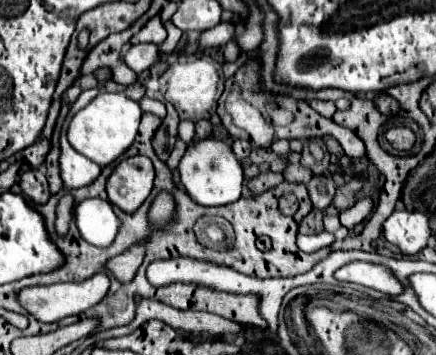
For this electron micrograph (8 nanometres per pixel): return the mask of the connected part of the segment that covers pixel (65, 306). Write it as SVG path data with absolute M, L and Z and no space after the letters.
M100 272L100 274L94 274L92 278L84 280L84 282L66 282L66 284L48 284L48 286L28 286L28 288L22 288L18 292L18 304L28 312L32 314L38 322L44 322L44 324L50 324L50 322L58 322L66 316L78 316L86 310L90 310L92 306L96 306L108 292L110 288L110 278Z

